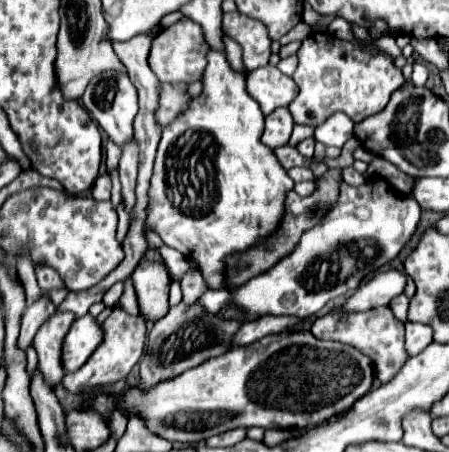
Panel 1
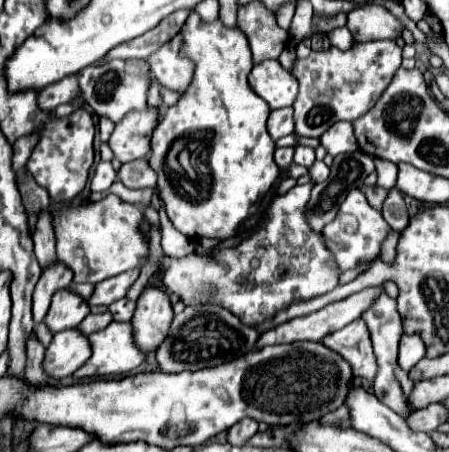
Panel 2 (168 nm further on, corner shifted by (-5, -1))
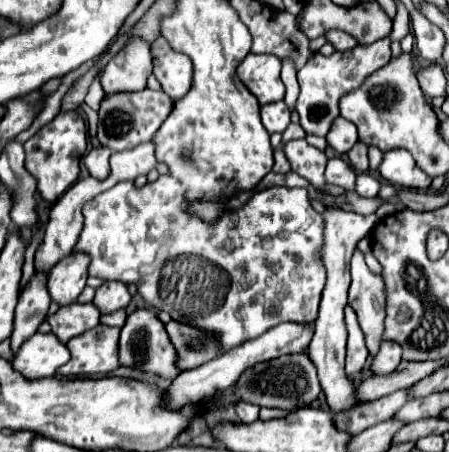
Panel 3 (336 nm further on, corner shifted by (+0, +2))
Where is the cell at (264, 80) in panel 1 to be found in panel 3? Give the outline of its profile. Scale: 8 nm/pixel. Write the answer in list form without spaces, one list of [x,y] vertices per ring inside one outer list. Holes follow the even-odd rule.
[[[248,54],[238,66],[238,78],[258,98],[260,104],[284,100],[284,82],[280,80],[280,58],[270,54]]]

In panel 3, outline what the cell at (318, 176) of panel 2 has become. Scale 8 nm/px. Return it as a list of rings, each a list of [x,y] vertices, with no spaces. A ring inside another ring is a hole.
[[[330,158],[326,164],[326,182],[342,186],[346,190],[354,190],[354,178],[356,174],[350,170],[350,166],[342,158]]]

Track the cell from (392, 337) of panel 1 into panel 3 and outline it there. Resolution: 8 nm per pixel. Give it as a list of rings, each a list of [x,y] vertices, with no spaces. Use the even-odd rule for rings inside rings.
[[[346,306],[346,328],[348,328],[348,346],[346,346],[346,374],[358,374],[368,358],[368,350],[364,346],[364,334],[358,326],[356,314],[350,306]]]

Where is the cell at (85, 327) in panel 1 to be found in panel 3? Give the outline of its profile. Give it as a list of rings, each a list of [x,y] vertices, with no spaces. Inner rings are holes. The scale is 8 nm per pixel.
[[[36,332],[32,338],[28,338],[18,354],[12,360],[12,366],[18,368],[18,372],[28,378],[48,378],[54,376],[56,370],[70,360],[70,352],[66,344],[62,344],[52,332],[40,334]]]

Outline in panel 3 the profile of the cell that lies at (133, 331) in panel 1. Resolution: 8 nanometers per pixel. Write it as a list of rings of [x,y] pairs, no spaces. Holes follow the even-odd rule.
[[[98,324],[96,328],[72,338],[66,346],[72,354],[70,362],[58,372],[62,376],[78,374],[110,374],[120,368],[118,360],[118,326]]]

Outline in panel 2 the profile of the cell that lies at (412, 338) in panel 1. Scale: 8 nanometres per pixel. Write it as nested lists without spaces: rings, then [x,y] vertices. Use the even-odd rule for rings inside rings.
[[[403,335],[399,341],[399,367],[411,371],[417,361],[425,357],[423,341],[417,335]]]

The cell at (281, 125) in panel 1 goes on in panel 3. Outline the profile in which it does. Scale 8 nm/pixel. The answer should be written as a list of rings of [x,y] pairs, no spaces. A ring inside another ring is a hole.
[[[272,102],[260,108],[262,114],[262,124],[268,128],[268,132],[284,132],[290,124],[290,110],[286,108],[284,102]]]

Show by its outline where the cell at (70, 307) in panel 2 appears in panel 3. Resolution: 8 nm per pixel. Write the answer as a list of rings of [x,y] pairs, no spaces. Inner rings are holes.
[[[70,254],[50,270],[48,292],[54,304],[64,308],[78,300],[86,286],[88,264],[90,258],[86,254]]]

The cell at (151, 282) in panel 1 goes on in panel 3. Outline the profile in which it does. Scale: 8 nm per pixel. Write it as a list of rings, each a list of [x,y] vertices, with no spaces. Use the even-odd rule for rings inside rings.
[[[138,308],[126,318],[118,346],[120,346],[120,362],[124,366],[136,366],[146,372],[156,372],[162,378],[174,378],[180,374],[176,368],[176,352],[166,334],[166,328],[160,322],[160,318],[148,308]]]

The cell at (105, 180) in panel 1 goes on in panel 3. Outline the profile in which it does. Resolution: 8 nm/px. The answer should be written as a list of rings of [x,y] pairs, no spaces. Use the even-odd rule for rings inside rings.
[[[100,146],[100,148],[92,148],[86,156],[84,156],[84,164],[90,172],[90,176],[94,176],[96,180],[106,180],[104,176],[108,176],[108,158],[110,158],[110,150]]]

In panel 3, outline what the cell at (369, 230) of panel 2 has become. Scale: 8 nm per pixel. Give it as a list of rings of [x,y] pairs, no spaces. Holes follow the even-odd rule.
[[[368,172],[356,176],[356,188],[354,190],[356,190],[358,196],[362,196],[362,198],[376,196],[378,194],[378,188],[380,188],[380,182],[374,176],[370,176]]]

